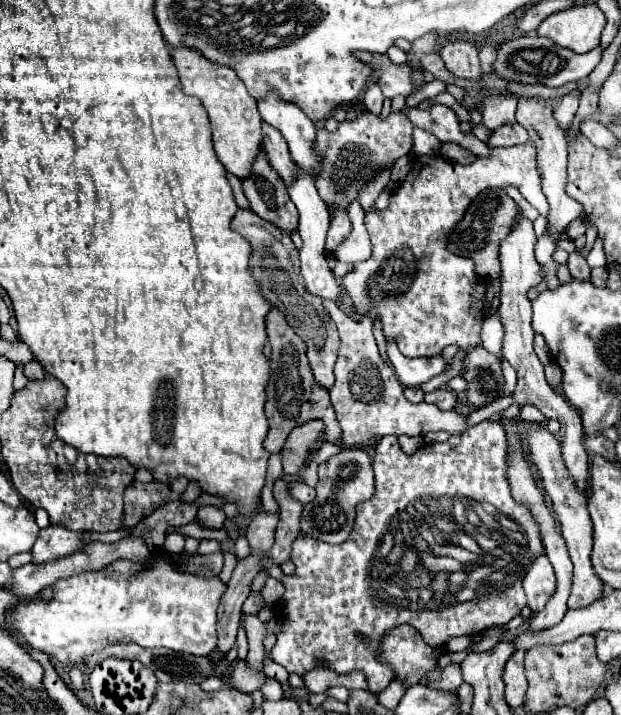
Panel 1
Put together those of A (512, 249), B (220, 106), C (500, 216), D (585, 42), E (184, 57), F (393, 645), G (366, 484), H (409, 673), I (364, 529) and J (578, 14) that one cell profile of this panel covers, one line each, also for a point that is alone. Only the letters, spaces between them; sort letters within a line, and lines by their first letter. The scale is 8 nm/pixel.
A
B E
C
D J
F H
G
I

